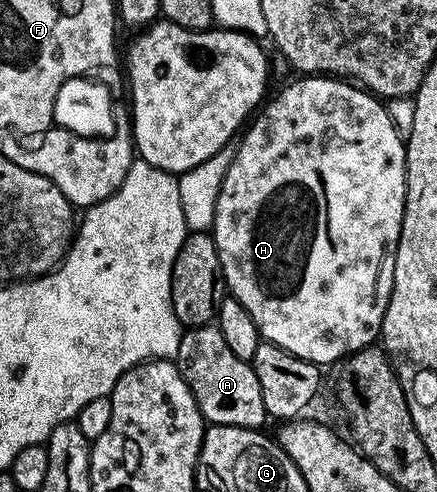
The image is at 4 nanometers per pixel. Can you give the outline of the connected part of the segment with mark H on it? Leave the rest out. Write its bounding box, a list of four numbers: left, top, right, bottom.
[212,75,406,365]

